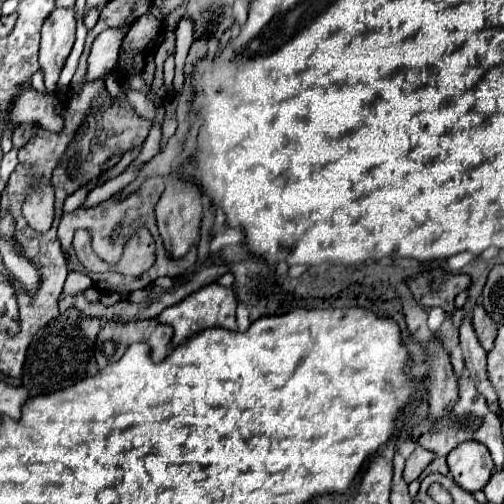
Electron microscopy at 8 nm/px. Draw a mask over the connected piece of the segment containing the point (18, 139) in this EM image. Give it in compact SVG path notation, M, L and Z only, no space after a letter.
M20 125L16 131L14 131L14 147L16 149L20 149L30 137L32 137L32 133L34 133L34 125Z

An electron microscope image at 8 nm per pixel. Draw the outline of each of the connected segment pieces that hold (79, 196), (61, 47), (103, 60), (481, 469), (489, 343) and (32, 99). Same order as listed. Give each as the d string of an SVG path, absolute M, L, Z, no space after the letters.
M79 188L72 195L68 196L63 204L63 213L73 212L80 208L91 190L89 188Z
M58 7L46 17L40 43L40 67L44 69L44 85L50 92L56 90L58 75L74 45L74 35L76 35L74 7L68 9Z
M106 29L98 35L98 39L92 45L90 57L88 57L88 79L96 79L106 75L112 67L118 63L118 49L124 39L126 31L118 29Z
M462 443L448 453L448 469L454 481L468 493L482 491L494 471L490 451L482 443Z
M480 305L474 309L472 327L474 327L474 331L478 335L478 341L484 347L484 351L492 351L494 339L496 339L496 325L494 325L494 321L486 315L486 311Z
M22 85L18 98L8 113L10 123L39 123L45 129L60 132L64 126L62 117L54 110L54 97L38 93L32 85Z

